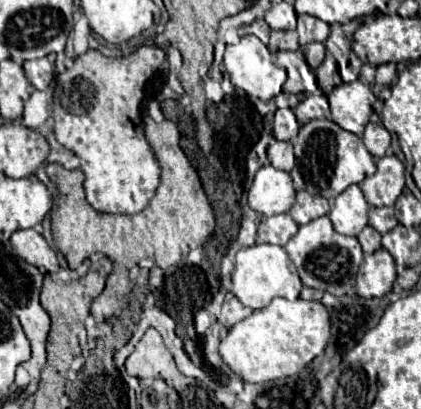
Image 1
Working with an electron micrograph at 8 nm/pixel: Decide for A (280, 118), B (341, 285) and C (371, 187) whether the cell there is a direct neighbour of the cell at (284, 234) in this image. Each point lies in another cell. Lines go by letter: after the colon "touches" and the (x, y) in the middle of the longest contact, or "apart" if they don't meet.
A: apart
B: touches (292, 235)
C: apart

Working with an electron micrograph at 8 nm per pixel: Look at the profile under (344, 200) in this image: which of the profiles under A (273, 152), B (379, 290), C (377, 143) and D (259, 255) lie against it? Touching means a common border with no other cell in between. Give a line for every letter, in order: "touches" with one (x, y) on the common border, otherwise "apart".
A: apart
B: apart
C: apart
D: apart

